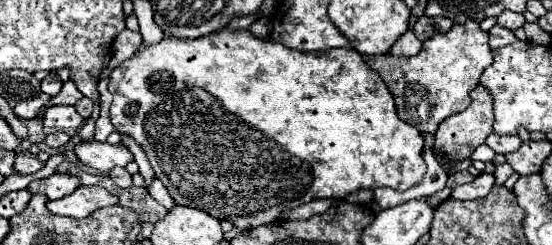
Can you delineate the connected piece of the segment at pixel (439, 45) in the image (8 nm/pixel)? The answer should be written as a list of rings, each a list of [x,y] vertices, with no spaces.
[[[469,20],[465,24],[453,24],[451,30],[435,34],[433,38],[425,40],[421,52],[413,58],[397,58],[397,56],[391,56],[391,54],[381,54],[381,56],[365,56],[365,62],[387,84],[389,92],[395,98],[399,118],[403,122],[415,126],[417,130],[421,130],[421,134],[427,134],[427,132],[435,134],[439,124],[447,116],[461,112],[469,106],[469,92],[479,84],[479,76],[483,74],[483,70],[493,62],[493,54],[491,54],[491,48],[489,48],[487,32],[481,30],[481,26],[475,20]]]

